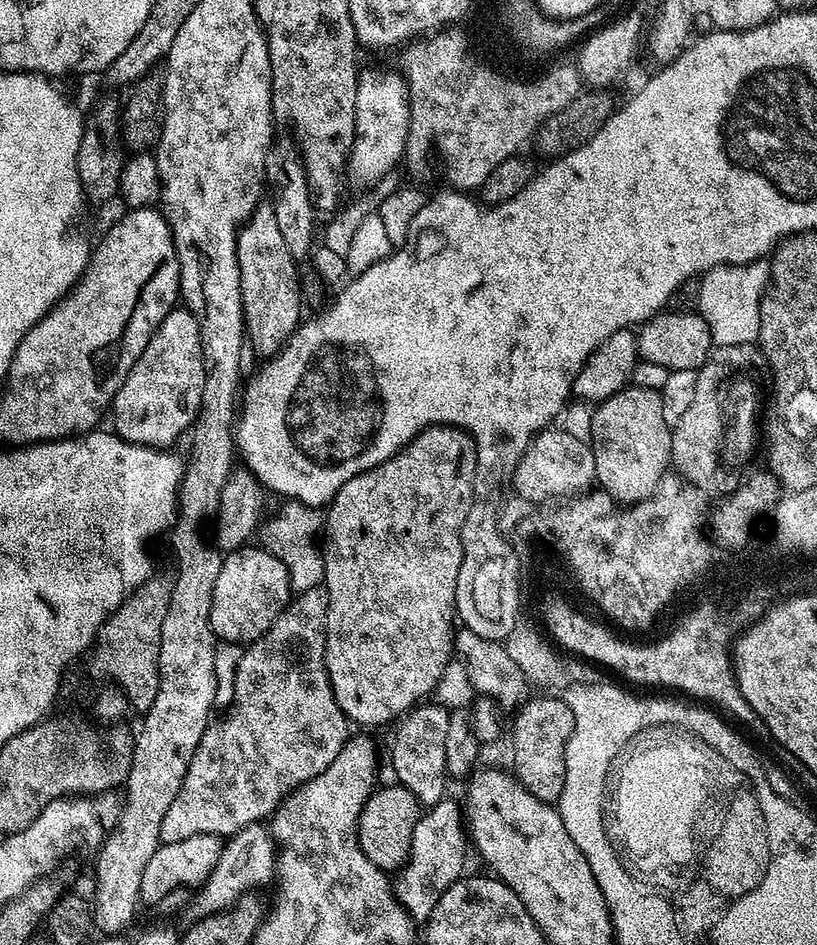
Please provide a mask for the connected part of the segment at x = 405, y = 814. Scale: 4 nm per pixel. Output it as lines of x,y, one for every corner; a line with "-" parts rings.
397,782
391,784
389,788
377,787
366,802
360,821
356,824
356,837
366,858
370,858
374,866
383,868
389,874
403,869
407,864
414,826
420,821
422,815
422,805
416,800
414,794

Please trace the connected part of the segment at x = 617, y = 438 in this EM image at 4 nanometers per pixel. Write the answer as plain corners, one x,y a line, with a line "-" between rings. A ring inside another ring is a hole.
626,386
621,392
599,401
592,412
590,441
599,487
617,502
637,502
654,495
661,480
665,478
669,453
672,450
672,430
673,425
664,410
663,395
657,389

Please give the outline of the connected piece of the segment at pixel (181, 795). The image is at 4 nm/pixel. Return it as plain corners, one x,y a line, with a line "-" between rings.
324,587
311,588
306,592
301,592
280,613
280,617
277,618
276,623
272,625
272,629
266,635
258,638
253,644
247,645
243,649
236,665
236,684
233,686
232,703
227,711
223,713
225,716
221,720
219,718
213,719
202,734
198,750
186,770
186,778
182,782
174,802
170,802
170,810
166,810
166,818
162,818
161,844
182,842
186,838
194,838
196,834
202,834
209,830
220,830
216,828
235,830
245,828
248,824
267,821
288,795
295,792
302,785
314,780
316,776
322,774
330,766
330,762
334,762
334,758
338,758
342,746
350,738
350,731
348,732
350,721
338,706
338,702
334,698
332,683
328,677
327,660
324,657
324,651
326,650
326,634
324,631
326,630
327,609
328,595

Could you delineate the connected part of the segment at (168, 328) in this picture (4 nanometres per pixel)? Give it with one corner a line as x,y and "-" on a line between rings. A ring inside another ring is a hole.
183,306
172,309
154,330
146,350
134,362
126,382
112,399
111,427
115,435
131,444
145,444
147,448
167,449
180,435
187,433
202,402
204,385
204,351
200,341
200,322

